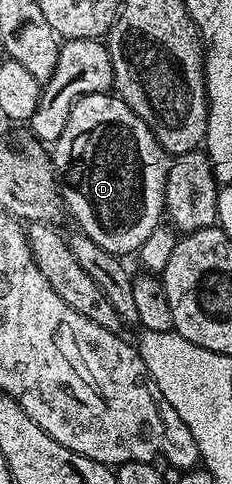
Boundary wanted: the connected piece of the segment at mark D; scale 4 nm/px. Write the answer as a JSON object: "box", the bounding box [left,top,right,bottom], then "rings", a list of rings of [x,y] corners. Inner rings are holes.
{"box":[53,92,168,255],"rings":[[[110,92],[85,95],[69,111],[69,123],[61,139],[53,143],[53,168],[61,190],[61,200],[68,214],[75,216],[82,236],[93,239],[105,251],[116,255],[134,254],[149,239],[165,213],[165,183],[168,154],[164,153],[153,131],[117,95]]]}

